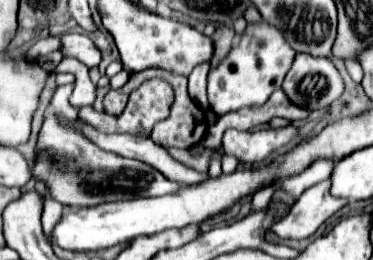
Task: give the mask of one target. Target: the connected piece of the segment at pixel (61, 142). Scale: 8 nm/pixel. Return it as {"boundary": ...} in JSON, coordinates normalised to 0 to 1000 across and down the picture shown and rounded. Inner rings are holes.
{"boundary":[[[198,319],[166,327],[150,342],[145,381],[134,388],[118,450],[118,481],[102,527],[102,565],[97,565],[97,642],[91,642],[91,681],[113,696],[139,758],[161,773],[166,788],[188,796],[241,796],[241,788],[268,788],[279,773],[338,773],[338,765],[365,765],[365,758],[424,758],[424,750],[450,750],[472,742],[483,712],[472,696],[445,688],[429,658],[413,642],[365,619],[365,612],[338,612],[295,581],[273,581],[236,535],[225,535],[209,504],[182,496],[155,473],[155,442],[172,442],[182,458],[204,458],[204,419],[182,396],[193,365]]]}

